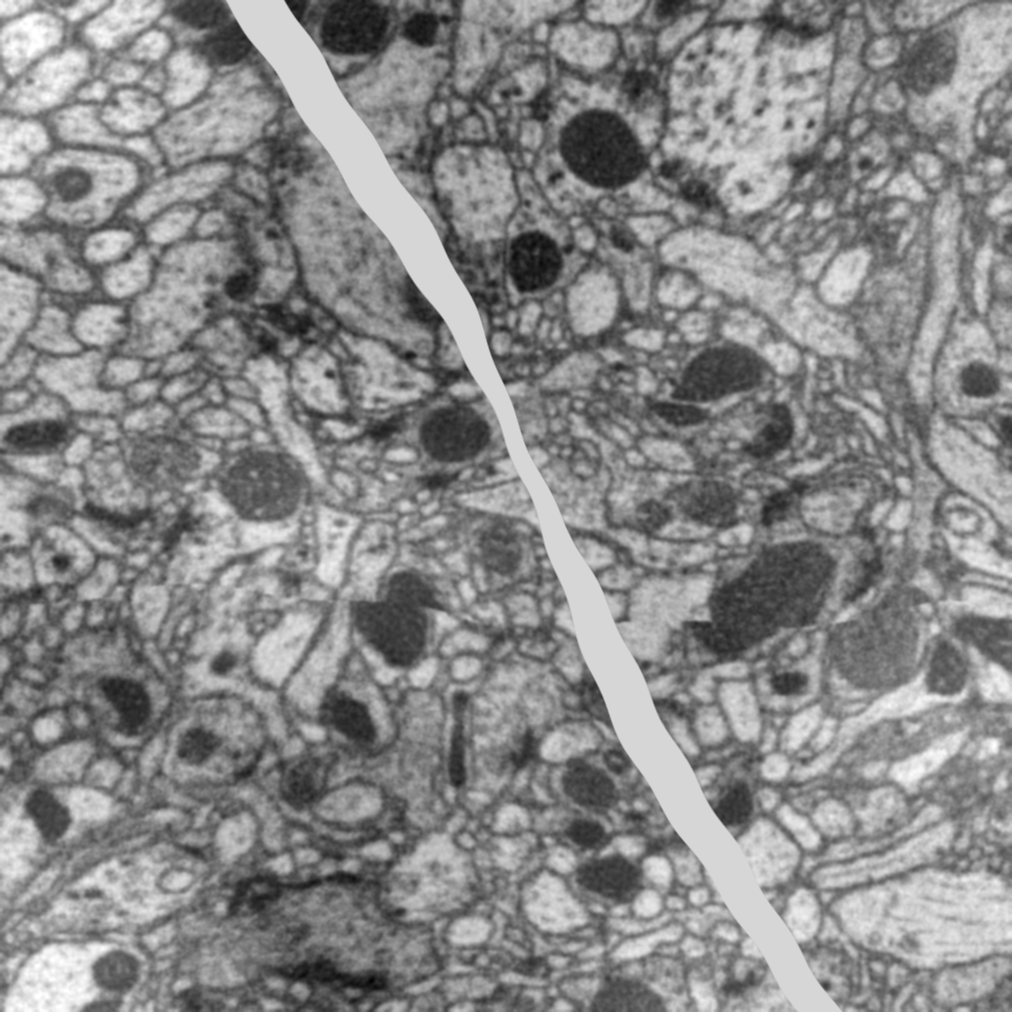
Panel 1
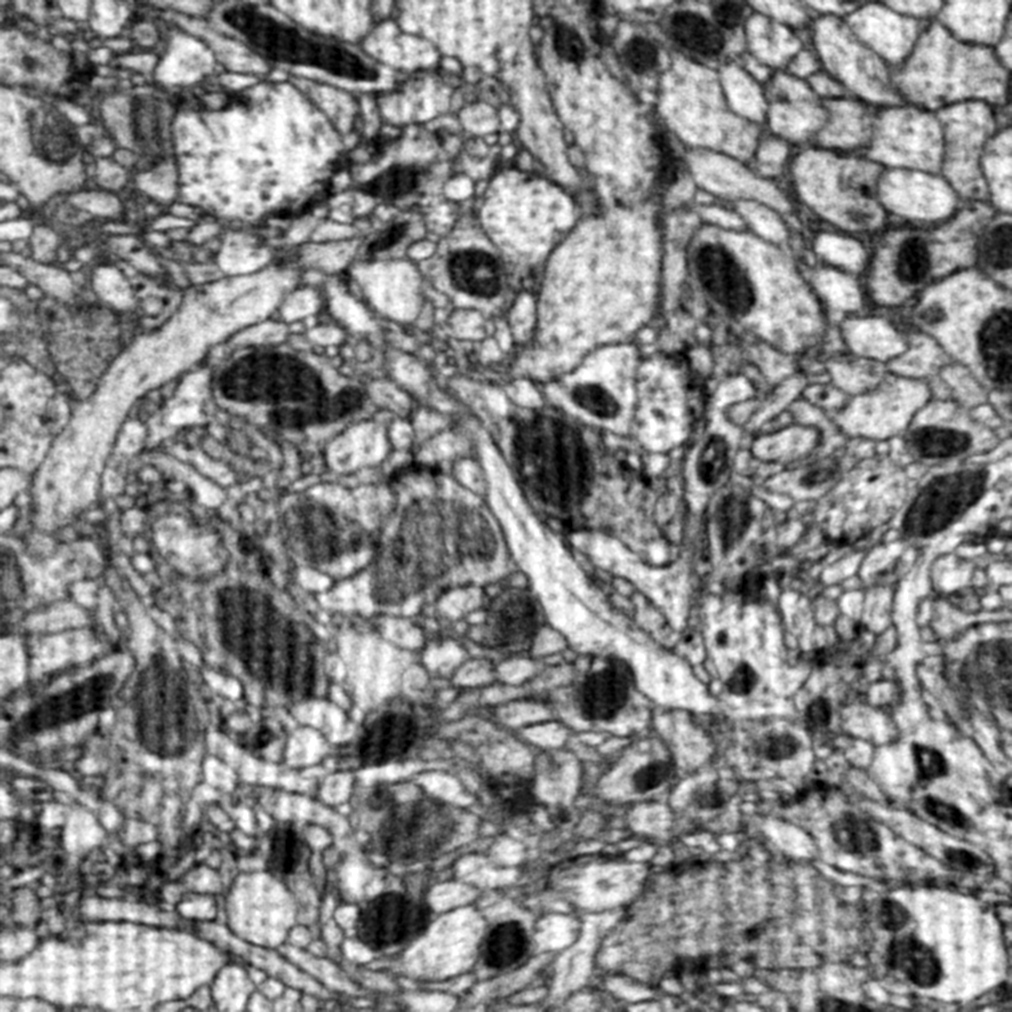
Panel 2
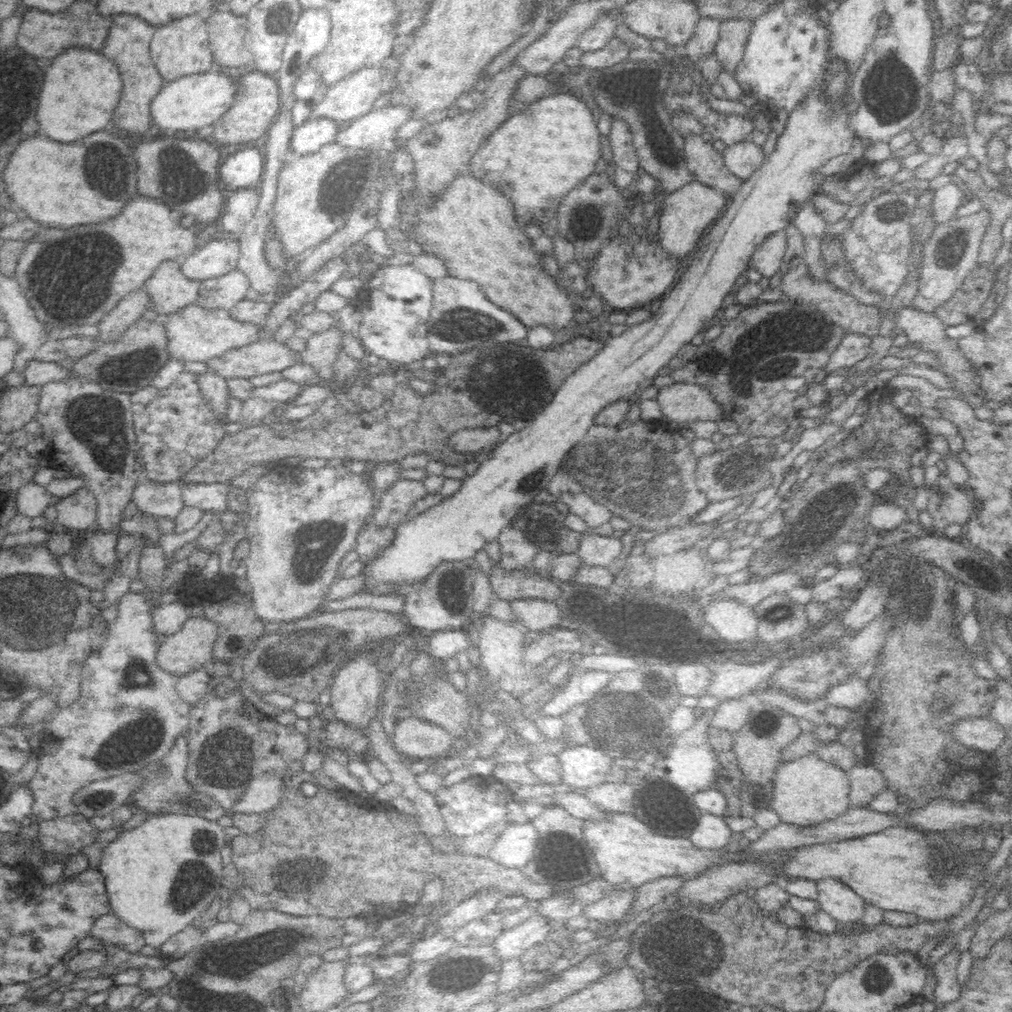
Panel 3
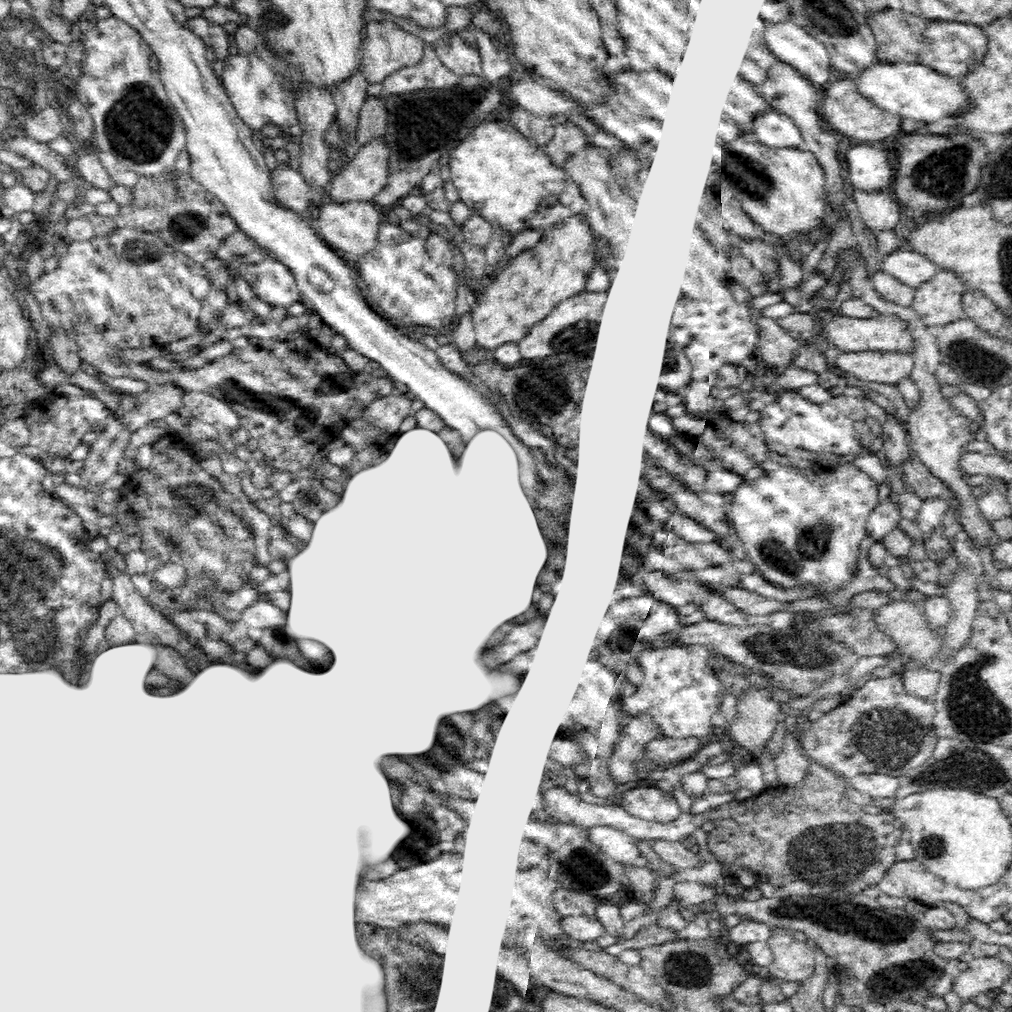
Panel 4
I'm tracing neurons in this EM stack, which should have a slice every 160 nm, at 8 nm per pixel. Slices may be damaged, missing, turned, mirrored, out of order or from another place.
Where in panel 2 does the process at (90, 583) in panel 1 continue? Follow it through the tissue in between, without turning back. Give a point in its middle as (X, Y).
(877, 615)

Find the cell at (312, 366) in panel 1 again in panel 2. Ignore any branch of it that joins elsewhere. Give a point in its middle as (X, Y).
(669, 398)

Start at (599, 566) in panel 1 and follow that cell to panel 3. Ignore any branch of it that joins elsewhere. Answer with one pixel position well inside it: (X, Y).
(594, 515)

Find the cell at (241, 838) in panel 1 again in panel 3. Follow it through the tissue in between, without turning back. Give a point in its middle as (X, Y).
(263, 793)

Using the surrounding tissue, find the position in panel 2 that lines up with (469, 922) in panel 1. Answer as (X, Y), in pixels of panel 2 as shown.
(561, 928)

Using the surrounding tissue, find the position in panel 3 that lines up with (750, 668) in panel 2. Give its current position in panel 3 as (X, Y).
(294, 565)

